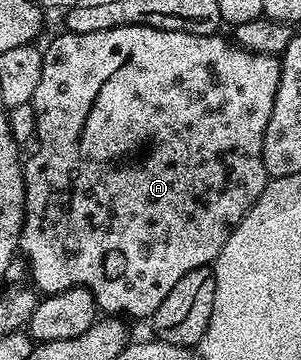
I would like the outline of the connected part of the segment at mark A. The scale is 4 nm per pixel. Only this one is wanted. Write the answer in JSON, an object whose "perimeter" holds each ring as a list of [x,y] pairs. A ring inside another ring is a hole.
{"perimeter":[[[125,25],[125,26],[124,26],[124,27],[118,27],[118,28],[117,28],[117,29],[105,29],[105,30],[104,30],[104,31],[98,31],[98,32],[97,32],[97,33],[73,33],[73,32],[72,32],[72,31],[67,31],[67,32],[66,32],[66,33],[62,33],[62,34],[63,34],[63,35],[59,35],[59,36],[57,36],[57,37],[56,37],[56,39],[55,39],[55,40],[53,40],[53,41],[52,41],[52,43],[51,43],[51,44],[49,44],[49,45],[48,45],[48,47],[45,47],[45,50],[44,50],[44,51],[43,51],[43,64],[42,64],[42,65],[41,65],[41,81],[37,81],[37,93],[36,93],[36,94],[35,94],[35,97],[34,97],[34,100],[33,100],[33,104],[34,104],[34,107],[35,107],[35,113],[36,113],[36,131],[35,131],[35,139],[36,139],[36,140],[37,140],[37,144],[38,144],[38,143],[39,143],[39,148],[37,148],[37,149],[36,149],[36,151],[35,151],[35,152],[33,152],[33,153],[32,153],[32,155],[31,155],[31,156],[29,156],[29,157],[28,157],[28,156],[26,156],[26,159],[25,159],[25,162],[24,162],[24,164],[23,164],[23,184],[24,184],[24,185],[25,185],[25,205],[24,205],[24,206],[23,206],[23,231],[22,231],[22,232],[21,232],[21,234],[19,234],[19,251],[20,251],[20,252],[21,252],[21,255],[22,255],[22,257],[23,257],[23,258],[25,258],[25,259],[26,259],[26,260],[27,260],[27,263],[28,263],[28,269],[29,269],[29,271],[30,271],[30,282],[31,282],[31,283],[32,283],[32,284],[33,284],[33,287],[34,287],[34,289],[35,289],[35,291],[37,291],[37,292],[39,292],[39,293],[42,293],[42,294],[43,294],[43,295],[44,295],[44,296],[49,296],[49,295],[56,295],[56,294],[57,294],[57,293],[61,293],[61,292],[62,292],[62,291],[68,291],[68,290],[69,290],[69,289],[73,289],[73,288],[74,288],[74,287],[83,287],[83,288],[85,288],[85,290],[87,290],[87,291],[90,291],[90,292],[91,292],[91,296],[92,296],[92,297],[94,297],[94,298],[95,298],[95,305],[96,305],[96,308],[98,308],[98,310],[99,310],[99,311],[100,311],[100,312],[103,312],[103,313],[106,313],[106,314],[107,314],[107,315],[108,315],[108,316],[111,316],[111,317],[128,317],[128,316],[127,316],[127,315],[132,315],[132,317],[133,317],[133,318],[135,318],[135,319],[147,319],[147,320],[150,320],[150,319],[151,319],[151,318],[152,318],[152,316],[154,316],[154,314],[155,314],[155,310],[157,310],[157,309],[158,309],[158,307],[159,307],[159,306],[160,306],[160,305],[161,305],[161,301],[165,301],[165,297],[169,297],[169,289],[173,289],[173,285],[177,285],[177,281],[181,281],[181,277],[185,277],[185,273],[189,273],[189,272],[190,272],[190,271],[192,271],[192,270],[193,270],[193,269],[197,269],[197,268],[198,268],[198,267],[211,267],[211,266],[212,266],[212,264],[214,264],[214,261],[215,261],[215,259],[216,259],[216,258],[217,258],[217,256],[218,256],[218,255],[219,255],[219,254],[220,254],[220,253],[221,253],[221,249],[222,249],[222,248],[223,248],[223,246],[224,246],[224,245],[225,245],[225,241],[229,241],[229,237],[230,237],[230,236],[231,236],[231,230],[232,230],[232,229],[233,229],[233,228],[234,228],[234,227],[235,227],[235,226],[237,226],[237,225],[238,225],[238,224],[239,224],[239,223],[240,223],[240,221],[241,221],[241,220],[243,220],[243,218],[245,218],[245,216],[247,216],[247,214],[248,214],[248,213],[249,213],[249,209],[250,209],[250,208],[251,208],[251,206],[252,206],[252,205],[254,205],[254,204],[255,204],[255,202],[256,202],[256,201],[257,201],[257,197],[261,197],[261,193],[262,193],[262,192],[263,192],[263,190],[264,190],[264,189],[265,189],[265,188],[266,188],[266,187],[267,187],[267,184],[268,184],[268,182],[269,182],[269,176],[268,176],[268,173],[267,173],[267,170],[266,170],[266,169],[265,169],[265,165],[264,165],[264,164],[263,164],[263,134],[264,134],[264,133],[265,133],[265,125],[269,125],[269,113],[273,113],[273,101],[274,101],[274,100],[275,100],[275,98],[276,98],[276,97],[277,97],[277,85],[278,85],[278,84],[279,84],[279,59],[278,59],[278,58],[276,58],[276,56],[273,56],[273,55],[262,55],[262,54],[261,54],[261,53],[253,53],[253,52],[252,52],[252,51],[246,51],[246,50],[245,50],[245,49],[241,49],[241,48],[240,48],[240,47],[236,47],[236,46],[235,46],[235,44],[234,44],[234,42],[232,42],[232,40],[231,40],[231,39],[230,39],[230,38],[227,38],[227,39],[222,39],[222,37],[221,37],[221,36],[222,36],[222,34],[219,34],[219,33],[216,33],[216,34],[214,34],[214,35],[198,35],[198,34],[197,34],[197,33],[185,33],[185,32],[184,32],[184,31],[166,31],[166,30],[165,30],[165,29],[153,29],[153,28],[152,28],[152,27],[142,27],[142,26],[141,26],[141,25]]]}

